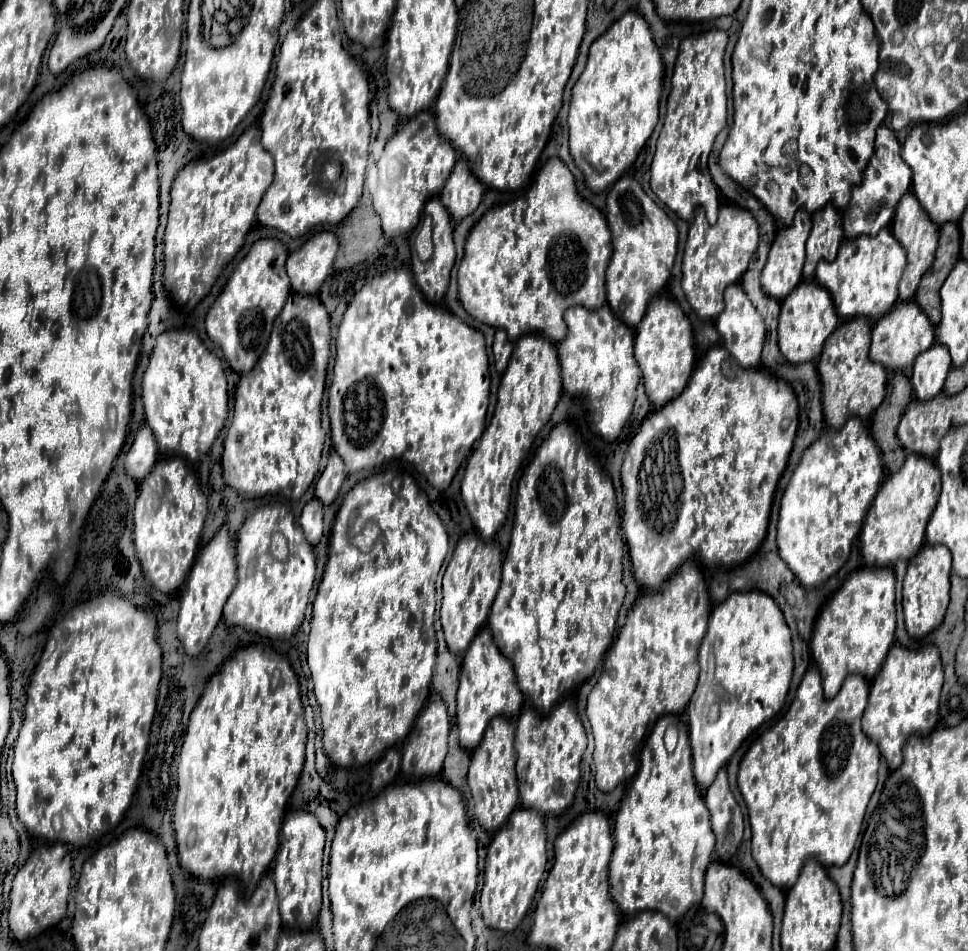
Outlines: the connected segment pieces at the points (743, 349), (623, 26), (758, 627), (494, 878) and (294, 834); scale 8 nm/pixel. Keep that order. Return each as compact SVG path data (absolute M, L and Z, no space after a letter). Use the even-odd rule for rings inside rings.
M729 285L725 289L725 309L723 313L715 319L715 327L719 335L723 337L723 345L729 351L729 355L741 365L741 367L757 367L759 357L761 357L761 347L763 347L763 337L765 337L765 325L757 309L751 305L747 295L743 293L741 285Z
M625 13L601 37L597 37L587 55L587 67L577 79L569 107L569 149L575 165L585 173L585 183L595 193L613 185L637 159L641 147L653 133L659 117L661 97L661 53L653 41L649 23L641 13Z
M757 589L731 593L713 609L697 661L701 673L687 715L695 781L705 789L747 735L785 705L793 673L793 647L775 599Z
M517 807L509 819L495 831L487 859L485 859L485 885L481 889L483 921L499 931L513 931L527 909L531 907L537 885L547 865L547 833L545 823L537 811Z
M287 811L281 827L281 843L273 863L273 881L277 895L281 895L279 911L287 929L311 927L321 909L321 867L323 867L325 831L319 821L307 811Z

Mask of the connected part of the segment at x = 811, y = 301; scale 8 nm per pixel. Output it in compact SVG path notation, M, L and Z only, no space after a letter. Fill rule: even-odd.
M801 281L783 301L779 313L779 349L791 363L805 363L815 361L821 355L825 339L835 331L839 323L837 311L833 307L833 299L825 287L815 281Z

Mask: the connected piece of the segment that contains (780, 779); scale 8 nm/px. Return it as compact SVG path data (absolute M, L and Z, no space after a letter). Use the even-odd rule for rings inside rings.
M811 665L787 713L747 749L739 763L737 785L749 811L749 823L753 831L753 859L765 879L781 889L793 887L807 857L815 857L821 865L831 867L845 865L853 853L869 797L877 785L881 757L877 745L861 731L861 715L865 711L867 697L867 679L861 675L847 675L839 693L833 699L827 699L824 697L819 670Z

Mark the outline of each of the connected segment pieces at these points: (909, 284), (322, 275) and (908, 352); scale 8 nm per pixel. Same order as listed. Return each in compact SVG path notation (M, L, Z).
M907 191L901 197L901 203L897 205L893 225L891 225L891 233L895 235L895 239L903 245L903 249L907 253L907 267L905 267L905 273L903 273L903 279L899 285L899 299L907 301L907 299L913 299L921 275L933 263L933 255L937 249L937 239L939 239L939 227L929 219L929 215L925 215L923 207L917 203L917 197L911 191Z
M321 231L307 239L297 251L287 257L287 275L297 293L315 295L333 269L337 253L337 237L331 231Z
M915 301L913 303L897 303L897 307L893 307L893 311L889 311L889 315L877 319L873 333L871 333L869 357L887 369L901 371L901 369L909 367L919 353L929 349L933 345L933 341L935 341L933 325L931 325L929 317L921 311L921 307L917 307Z

